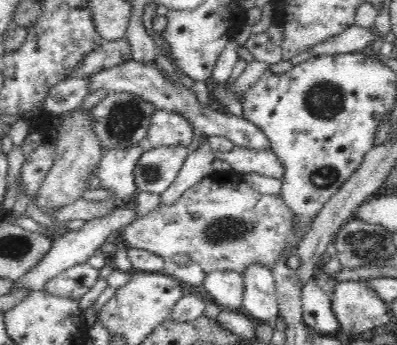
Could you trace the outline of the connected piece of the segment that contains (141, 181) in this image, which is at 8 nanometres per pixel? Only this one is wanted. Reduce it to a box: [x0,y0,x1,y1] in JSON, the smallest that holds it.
[134,146,190,193]

